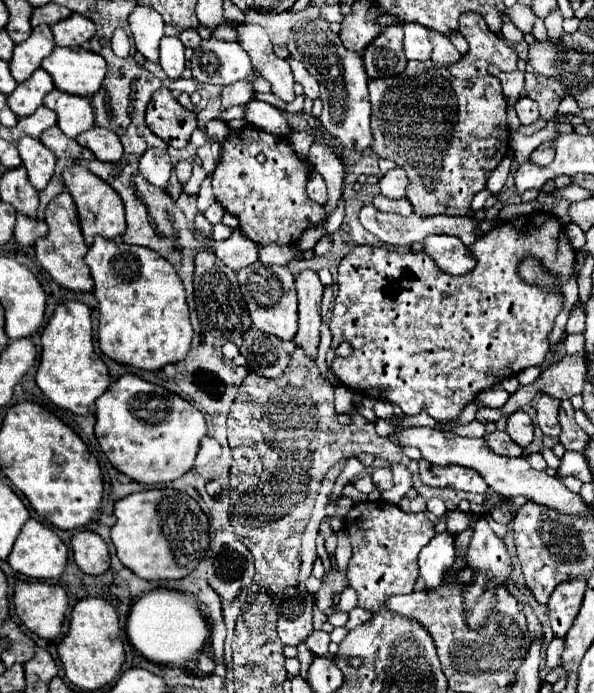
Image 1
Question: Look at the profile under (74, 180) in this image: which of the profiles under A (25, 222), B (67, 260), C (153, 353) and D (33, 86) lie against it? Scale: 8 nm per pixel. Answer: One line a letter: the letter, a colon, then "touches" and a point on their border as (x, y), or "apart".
A: apart
B: touches (77, 215)
C: touches (100, 236)
D: apart

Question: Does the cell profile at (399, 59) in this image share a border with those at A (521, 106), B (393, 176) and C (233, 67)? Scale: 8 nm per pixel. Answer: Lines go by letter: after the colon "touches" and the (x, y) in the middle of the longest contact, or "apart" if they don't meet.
A: apart
B: apart
C: apart

